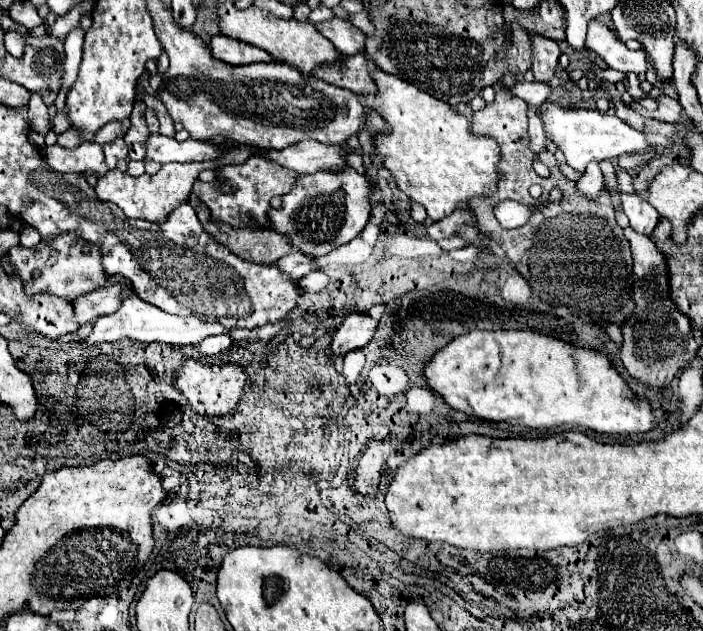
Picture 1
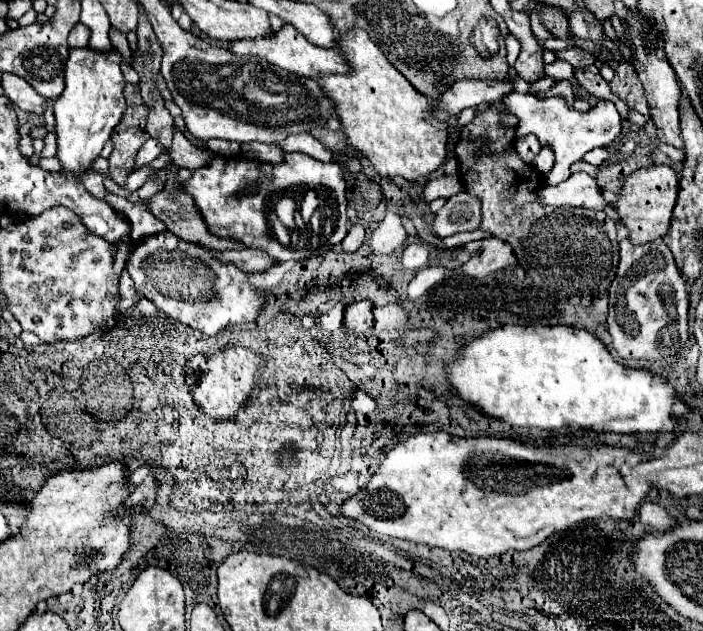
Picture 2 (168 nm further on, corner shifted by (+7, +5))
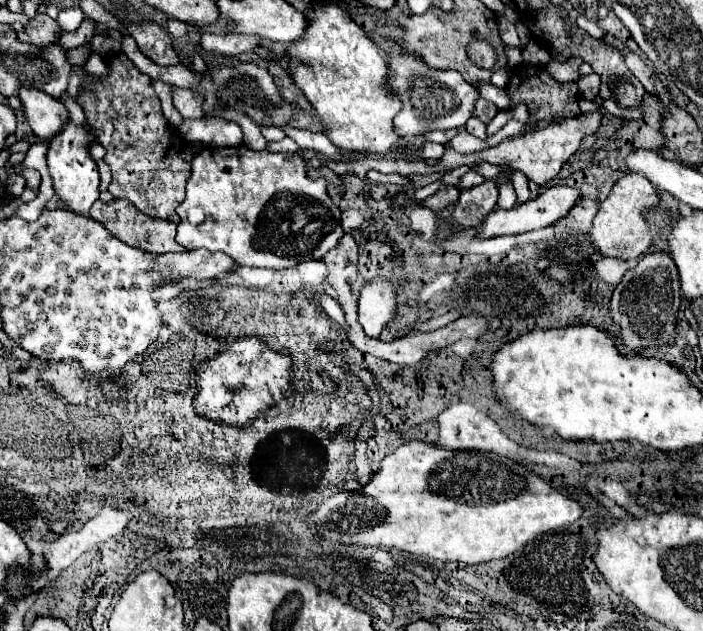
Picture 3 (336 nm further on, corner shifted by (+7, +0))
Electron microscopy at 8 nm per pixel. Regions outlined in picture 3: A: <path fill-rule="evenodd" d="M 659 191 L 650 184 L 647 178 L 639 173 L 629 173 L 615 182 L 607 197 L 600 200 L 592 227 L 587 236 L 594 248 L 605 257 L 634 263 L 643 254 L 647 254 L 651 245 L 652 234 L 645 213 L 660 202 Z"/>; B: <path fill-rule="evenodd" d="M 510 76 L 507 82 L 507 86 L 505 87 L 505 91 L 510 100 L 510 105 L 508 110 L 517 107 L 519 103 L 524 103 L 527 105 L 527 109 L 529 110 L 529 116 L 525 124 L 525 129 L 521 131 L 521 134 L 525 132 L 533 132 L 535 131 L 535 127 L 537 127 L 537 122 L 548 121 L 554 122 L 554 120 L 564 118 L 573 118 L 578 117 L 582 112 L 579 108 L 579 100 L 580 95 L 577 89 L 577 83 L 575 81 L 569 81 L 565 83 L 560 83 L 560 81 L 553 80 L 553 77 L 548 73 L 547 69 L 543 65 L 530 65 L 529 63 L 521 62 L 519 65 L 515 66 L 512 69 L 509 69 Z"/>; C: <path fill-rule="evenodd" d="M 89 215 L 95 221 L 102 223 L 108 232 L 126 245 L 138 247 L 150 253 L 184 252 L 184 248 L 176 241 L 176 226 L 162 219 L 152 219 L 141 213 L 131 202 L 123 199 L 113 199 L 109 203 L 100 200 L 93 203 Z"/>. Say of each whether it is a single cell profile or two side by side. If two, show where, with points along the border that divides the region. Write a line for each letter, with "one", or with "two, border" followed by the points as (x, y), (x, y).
A: one
B: one
C: one

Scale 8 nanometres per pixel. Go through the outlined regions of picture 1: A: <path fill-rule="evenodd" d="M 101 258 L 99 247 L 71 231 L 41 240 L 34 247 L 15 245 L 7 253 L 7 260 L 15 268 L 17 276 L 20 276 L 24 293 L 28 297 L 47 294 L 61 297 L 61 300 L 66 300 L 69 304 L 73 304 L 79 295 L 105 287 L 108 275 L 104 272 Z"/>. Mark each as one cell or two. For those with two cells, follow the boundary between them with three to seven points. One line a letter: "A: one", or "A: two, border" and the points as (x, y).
A: one

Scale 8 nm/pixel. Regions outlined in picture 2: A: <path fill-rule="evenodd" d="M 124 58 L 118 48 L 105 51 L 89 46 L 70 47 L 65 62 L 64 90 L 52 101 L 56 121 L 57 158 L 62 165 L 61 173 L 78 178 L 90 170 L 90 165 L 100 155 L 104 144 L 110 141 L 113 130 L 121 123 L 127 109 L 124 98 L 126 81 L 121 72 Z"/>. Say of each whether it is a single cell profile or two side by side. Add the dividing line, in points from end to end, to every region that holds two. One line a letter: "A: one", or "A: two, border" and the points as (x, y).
A: one

